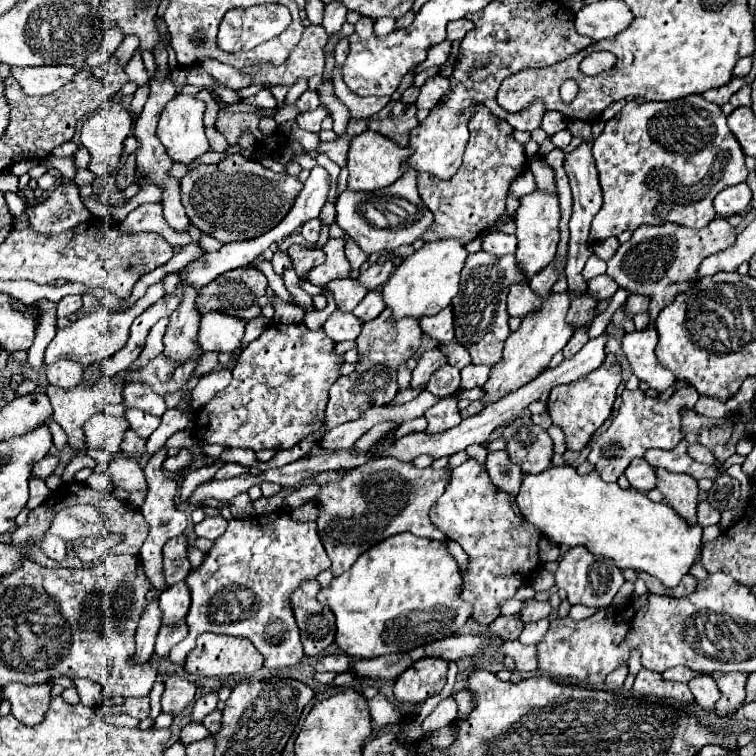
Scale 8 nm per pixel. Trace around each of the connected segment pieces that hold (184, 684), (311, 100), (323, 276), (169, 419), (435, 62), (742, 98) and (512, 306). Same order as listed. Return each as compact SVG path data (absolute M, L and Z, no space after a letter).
M168 679L162 695L162 713L176 717L188 703L192 703L194 693L196 693L194 683L186 679Z
M304 91L298 101L296 101L296 107L298 111L310 111L310 109L316 109L316 107L324 107L322 101L320 101L320 95L316 91Z
M330 239L324 245L324 253L326 253L326 261L320 267L314 267L312 271L308 271L308 277L306 277L312 285L318 285L318 287L324 287L332 279L348 277L348 273L352 271L344 255L344 239Z
M166 409L164 415L162 415L160 427L158 427L158 429L150 435L150 439L146 441L146 453L148 453L148 455L156 453L156 449L160 449L170 435L174 435L174 433L180 431L180 429L192 427L192 419L194 419L194 415L188 413L188 411Z
M444 41L429 50L426 60L415 68L415 75L432 66L441 67L448 61L448 57L450 57L450 41Z
M744 85L740 91L736 91L736 93L730 97L730 101L722 105L722 111L724 111L726 115L730 115L730 113L732 113L736 107L740 107L740 105L750 105L750 85Z
M512 283L510 291L508 291L508 313L512 317L520 317L526 313L532 313L540 307L540 299L532 293L532 289L524 283Z

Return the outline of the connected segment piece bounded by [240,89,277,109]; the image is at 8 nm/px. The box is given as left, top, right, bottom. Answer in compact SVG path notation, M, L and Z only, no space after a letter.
M264 89L249 98L242 99L240 103L254 105L263 109L277 107L277 101L274 96L271 92Z

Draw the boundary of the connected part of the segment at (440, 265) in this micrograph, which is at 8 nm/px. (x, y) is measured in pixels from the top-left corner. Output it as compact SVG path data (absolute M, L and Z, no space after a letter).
M440 239L434 243L426 243L412 257L404 259L382 287L382 299L392 311L392 321L400 321L404 317L422 319L448 307L452 297L458 293L460 271L464 267L466 255L468 251L456 239Z

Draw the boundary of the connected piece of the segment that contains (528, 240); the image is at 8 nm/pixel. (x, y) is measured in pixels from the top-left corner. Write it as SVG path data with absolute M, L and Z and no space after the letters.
M534 191L530 195L524 195L520 199L520 207L516 209L516 237L518 237L518 249L516 249L516 265L520 265L520 271L530 281L532 275L548 267L548 263L554 261L556 245L558 245L558 221L560 221L560 207L558 207L558 195L546 193L546 191Z

